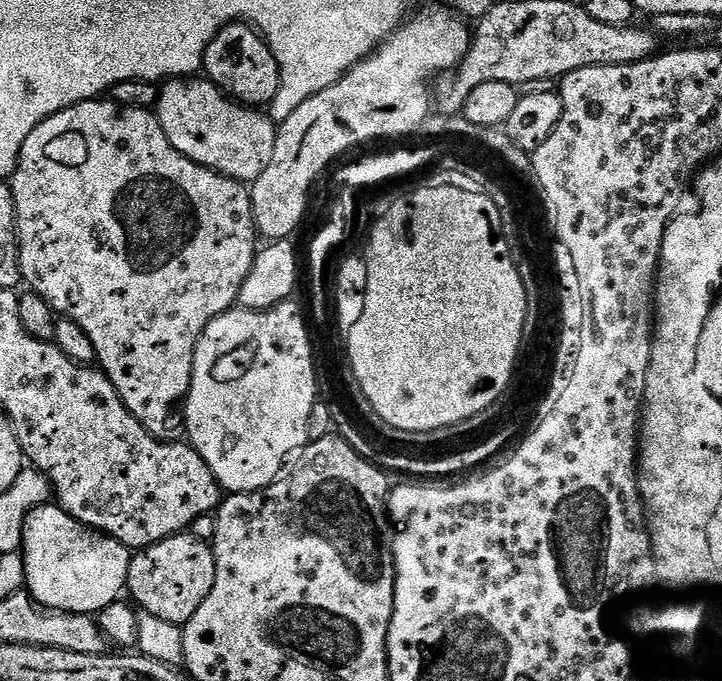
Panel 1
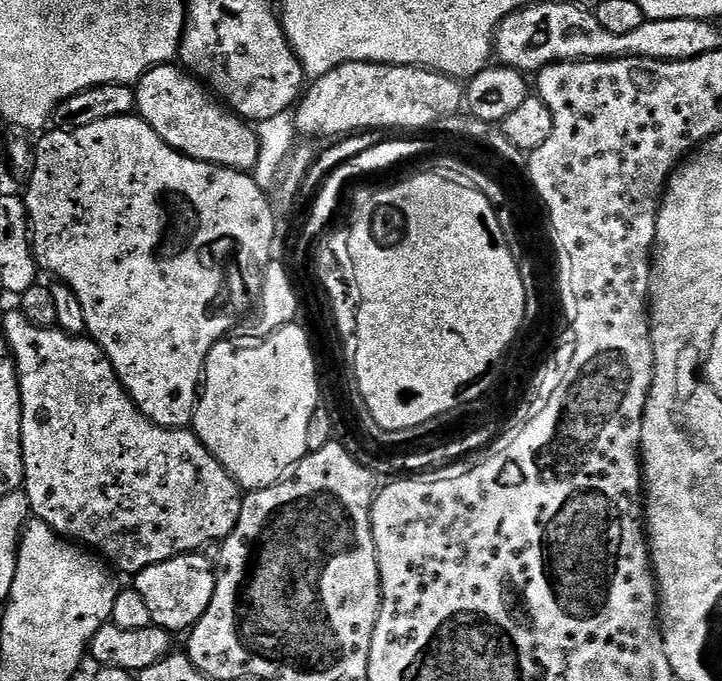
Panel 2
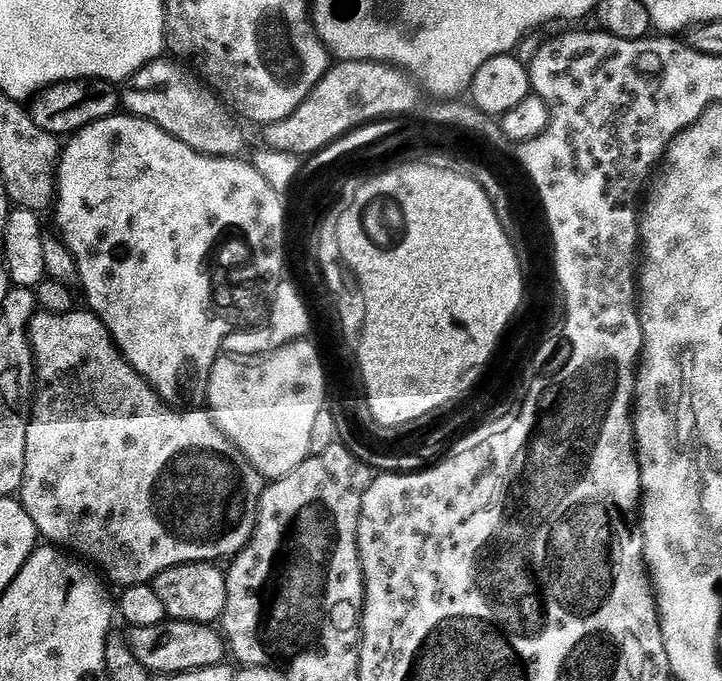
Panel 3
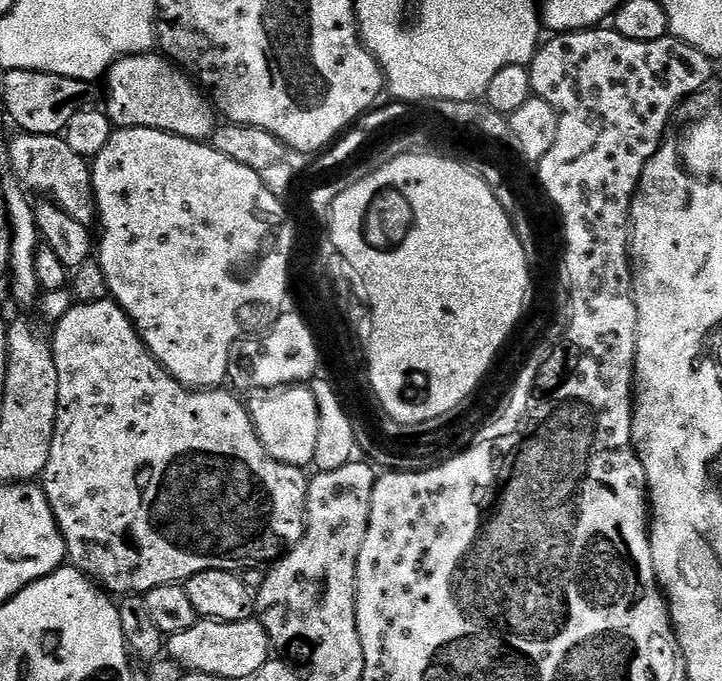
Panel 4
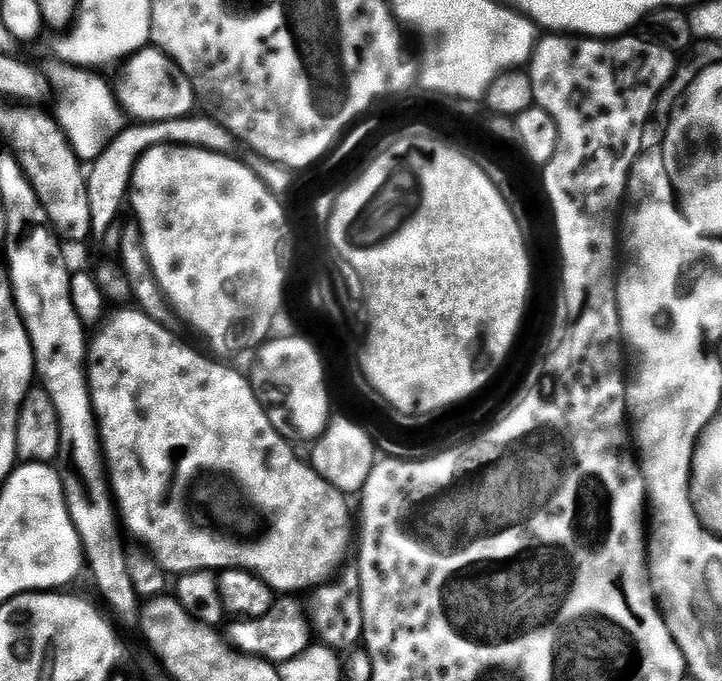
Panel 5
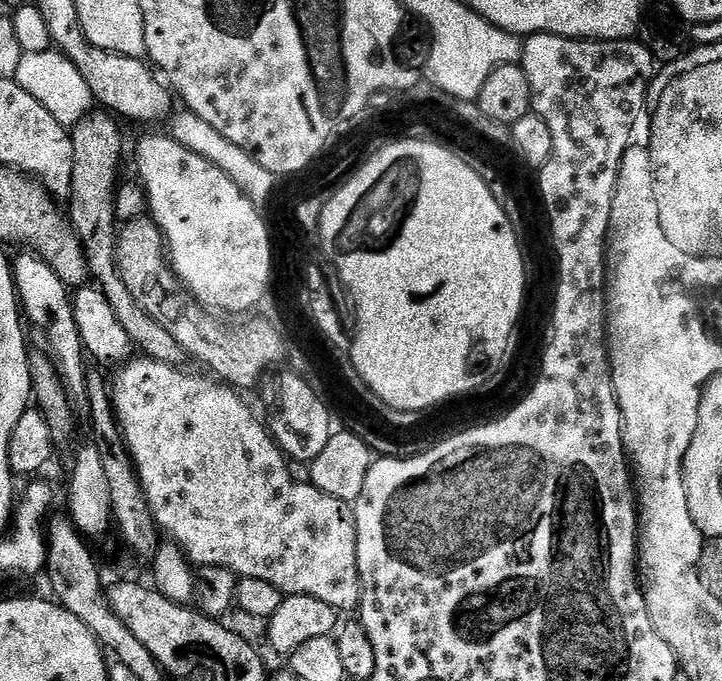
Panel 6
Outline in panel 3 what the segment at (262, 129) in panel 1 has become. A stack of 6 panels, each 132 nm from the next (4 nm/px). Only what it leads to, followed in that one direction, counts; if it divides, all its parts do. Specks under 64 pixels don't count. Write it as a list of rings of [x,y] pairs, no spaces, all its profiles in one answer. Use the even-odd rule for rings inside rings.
[[[175,59],[154,60],[133,74],[123,85],[122,104],[131,115],[157,124],[166,134],[204,156],[236,158],[243,153],[240,151],[244,148],[244,132],[233,113],[211,88]]]

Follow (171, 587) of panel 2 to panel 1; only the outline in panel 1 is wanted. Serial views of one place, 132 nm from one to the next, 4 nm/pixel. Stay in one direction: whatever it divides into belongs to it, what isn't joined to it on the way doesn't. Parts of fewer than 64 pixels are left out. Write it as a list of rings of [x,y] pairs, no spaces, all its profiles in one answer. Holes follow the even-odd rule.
[[[177,534],[166,538],[157,544],[151,544],[149,548],[141,548],[135,553],[128,567],[128,586],[127,591],[132,592],[131,599],[143,611],[154,614],[154,618],[162,618],[162,622],[179,624],[181,626],[188,623],[190,618],[194,618],[194,610],[206,602],[206,594],[214,586],[214,574],[216,573],[216,563],[212,553],[212,545],[207,539],[199,540],[192,534]]]

